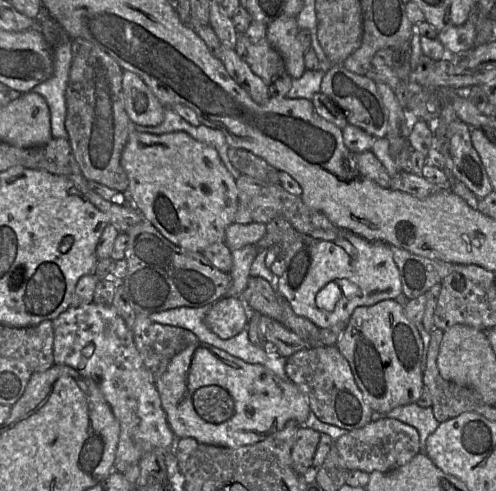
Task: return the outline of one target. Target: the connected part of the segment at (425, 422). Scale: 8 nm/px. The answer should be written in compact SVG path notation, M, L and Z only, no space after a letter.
M412 403L398 406L385 414L386 417L397 419L417 429L420 436L420 452L425 453L427 438L439 425L432 407L420 407Z

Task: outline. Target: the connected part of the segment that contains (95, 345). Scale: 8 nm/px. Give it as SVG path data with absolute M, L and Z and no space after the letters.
M91 302L69 307L52 324L54 364L70 366L82 376L95 380L119 423L114 470L122 473L155 448L165 453L174 449L175 435L162 409L156 378L143 363L134 343L133 331L128 329L112 304Z

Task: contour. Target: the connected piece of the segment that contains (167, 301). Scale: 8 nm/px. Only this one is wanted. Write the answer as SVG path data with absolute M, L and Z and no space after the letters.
M146 220L126 233L127 273L122 286L136 314L150 315L177 307L197 308L225 297L231 285L229 273L217 269L202 253L173 244Z

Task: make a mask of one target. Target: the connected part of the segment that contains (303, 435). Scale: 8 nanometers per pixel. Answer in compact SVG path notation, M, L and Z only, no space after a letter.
M300 425L294 437L291 450L292 466L298 475L303 475L310 467L321 433Z

